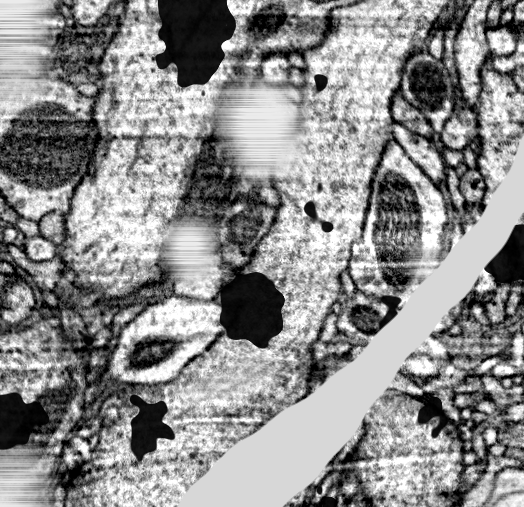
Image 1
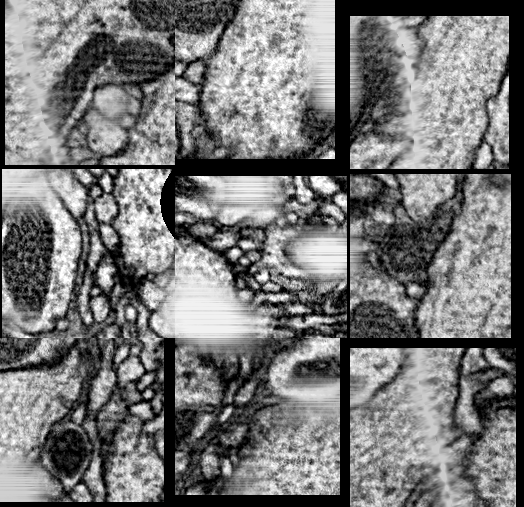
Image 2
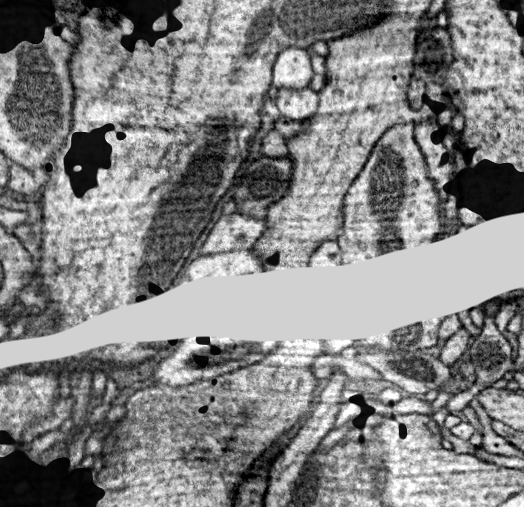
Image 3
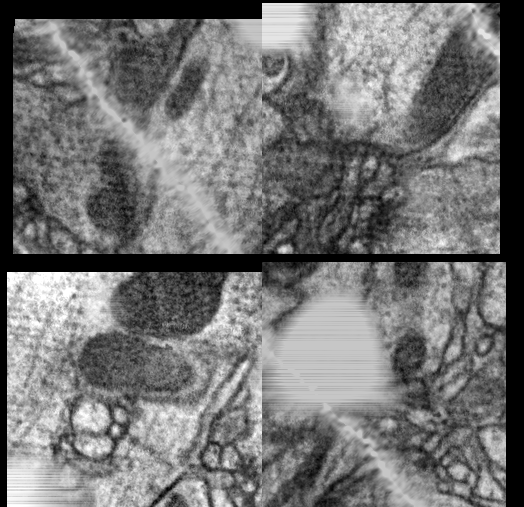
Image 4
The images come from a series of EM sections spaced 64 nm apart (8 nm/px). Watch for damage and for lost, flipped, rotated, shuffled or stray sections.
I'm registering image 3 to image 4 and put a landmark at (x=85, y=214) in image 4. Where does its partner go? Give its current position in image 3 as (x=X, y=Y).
(x=8, y=122)

